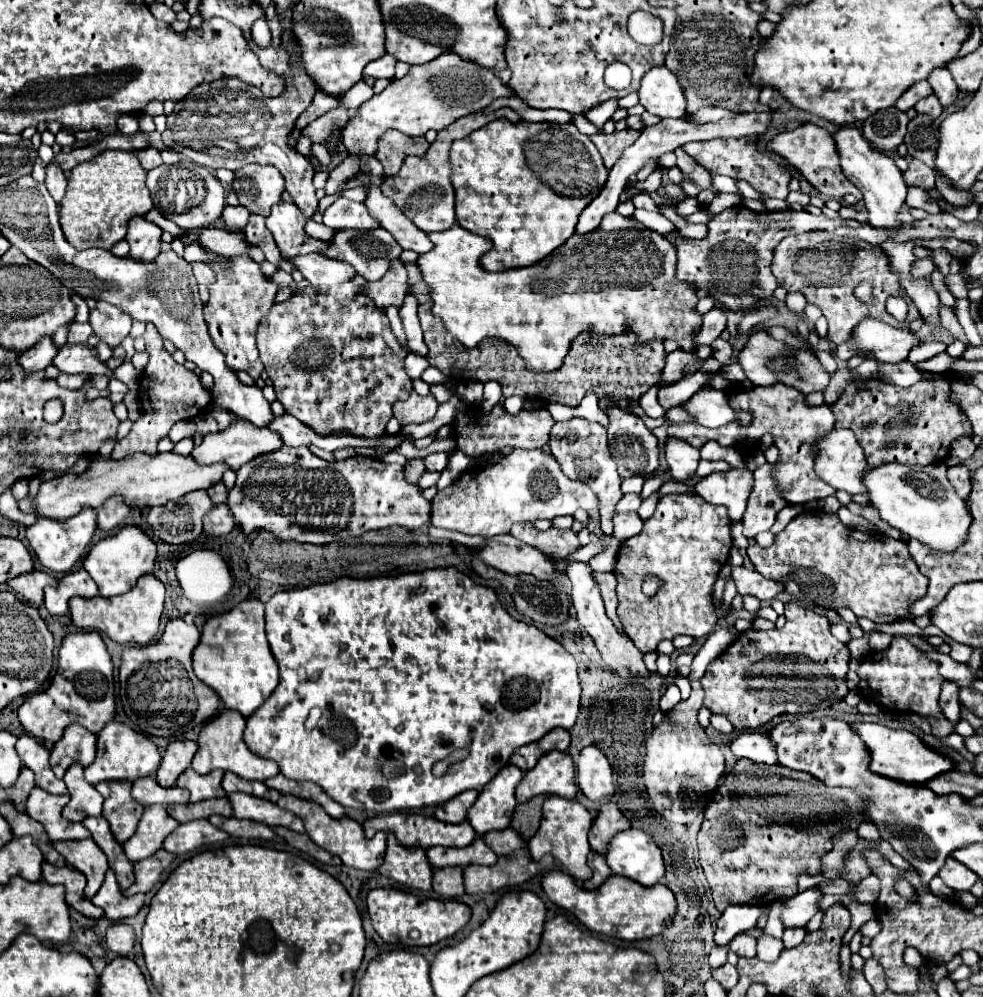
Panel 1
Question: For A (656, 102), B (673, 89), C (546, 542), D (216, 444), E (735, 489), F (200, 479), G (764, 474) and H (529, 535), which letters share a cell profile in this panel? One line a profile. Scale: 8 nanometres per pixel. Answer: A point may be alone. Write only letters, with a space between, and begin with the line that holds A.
A B
C H
D
E
F
G

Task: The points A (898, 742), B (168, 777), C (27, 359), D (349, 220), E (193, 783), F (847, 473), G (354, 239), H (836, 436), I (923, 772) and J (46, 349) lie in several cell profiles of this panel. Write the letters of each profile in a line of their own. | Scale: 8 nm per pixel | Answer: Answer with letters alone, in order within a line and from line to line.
A I
B
C J
D
E
F H
G

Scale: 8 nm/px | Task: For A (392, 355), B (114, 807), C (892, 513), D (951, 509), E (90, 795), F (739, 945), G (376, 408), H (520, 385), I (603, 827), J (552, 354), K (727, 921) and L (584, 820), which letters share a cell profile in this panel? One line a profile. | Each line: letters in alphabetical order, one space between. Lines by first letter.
A G
B
C D
E
F
H
I
J
K
L

